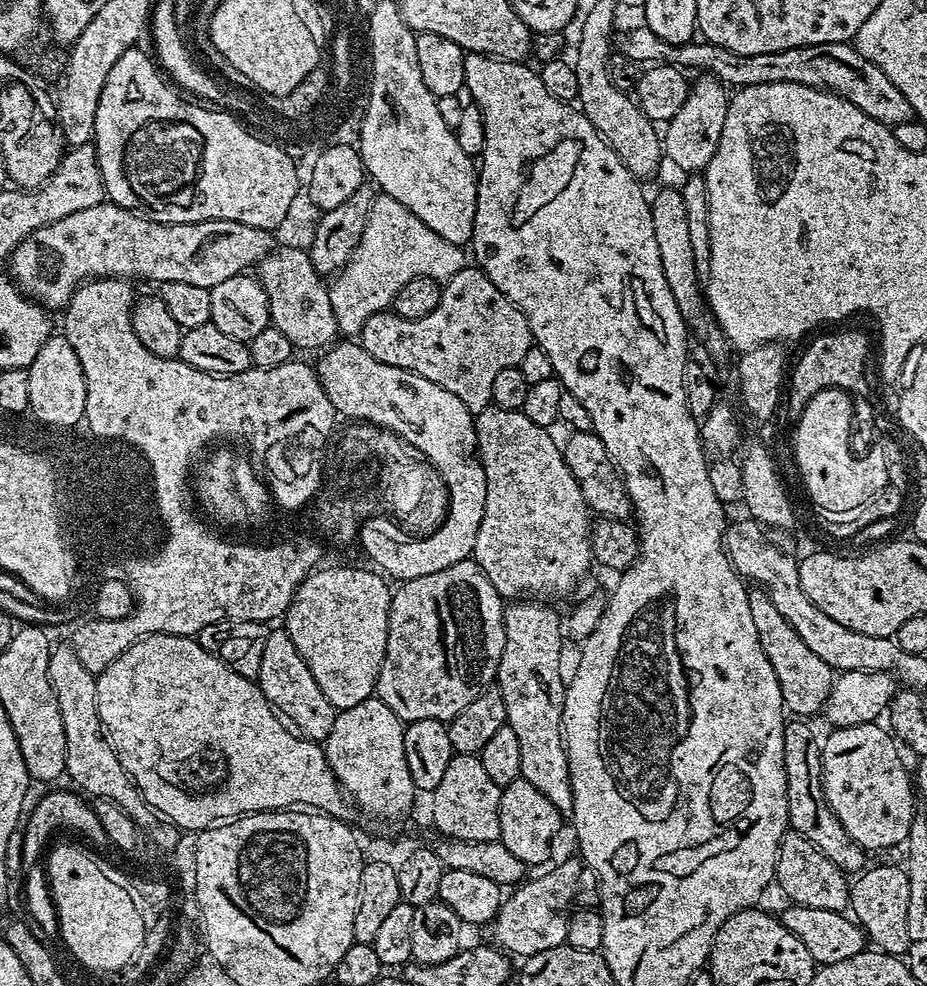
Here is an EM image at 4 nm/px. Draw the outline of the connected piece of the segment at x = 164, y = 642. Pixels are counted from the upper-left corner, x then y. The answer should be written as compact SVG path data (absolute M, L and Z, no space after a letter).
M154 634L134 642L126 654L122 654L110 666L106 666L104 672L96 676L98 686L98 714L104 723L104 731L107 732L112 747L116 749L122 766L132 778L132 783L145 802L152 807L152 811L159 814L165 821L171 822L177 829L199 834L205 828L211 828L221 822L227 822L238 816L247 816L250 812L274 812L277 810L292 810L297 806L303 806L308 810L325 812L328 816L337 818L347 817L349 801L344 790L337 782L336 776L330 770L328 760L324 757L324 749L315 740L305 740L297 734L278 715L271 702L264 697L259 683L256 680L248 680L242 674L230 670L226 662L222 662L214 654L210 654L200 644L199 639L190 636L175 636L174 634Z

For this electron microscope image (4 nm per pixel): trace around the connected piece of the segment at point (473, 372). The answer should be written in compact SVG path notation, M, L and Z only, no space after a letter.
M466 266L447 280L443 285L434 314L426 314L426 318L417 320L404 320L391 310L379 312L374 314L374 318L366 321L366 326L362 326L358 342L370 354L374 354L378 362L386 362L386 366L398 366L402 370L410 370L442 386L442 390L450 390L450 394L454 394L454 398L458 398L458 402L462 402L462 406L466 406L466 410L470 410L473 414L492 404L494 377L507 368L518 368L526 350L534 347L528 319L476 266Z

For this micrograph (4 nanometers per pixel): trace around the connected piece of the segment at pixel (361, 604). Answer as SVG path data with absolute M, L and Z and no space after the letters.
M317 567L308 575L298 586L298 590L294 594L294 598L290 602L288 611L282 617L282 627L285 632L290 634L290 638L294 641L294 646L298 646L298 654L302 654L302 662L306 662L306 666L310 666L310 674L314 674L314 682L318 682L318 687L322 689L322 694L326 694L326 698L338 710L349 708L350 706L358 706L358 702L373 699L376 691L376 679L382 670L382 662L386 654L386 638L388 637L388 615L390 614L390 606L392 605L393 589L388 588L389 581L385 579L379 571L368 568L324 568Z

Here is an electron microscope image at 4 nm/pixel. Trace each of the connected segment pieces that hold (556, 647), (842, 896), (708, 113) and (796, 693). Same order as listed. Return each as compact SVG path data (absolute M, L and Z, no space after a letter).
M520 598L509 603L504 609L504 629L506 646L502 646L502 658L494 681L495 687L506 702L506 718L510 730L518 738L522 753L521 777L530 786L535 786L541 794L546 794L550 802L561 814L572 811L574 794L570 786L570 766L564 753L564 731L562 730L562 710L564 709L564 689L566 676L560 673L560 636L562 640L562 616L555 612L548 602L537 602L532 598Z
M791 830L784 833L776 855L775 887L780 887L791 903L814 906L814 910L844 912L850 904L849 877L826 854L822 854L810 841Z
M700 74L691 81L688 97L674 118L667 121L662 132L663 155L672 159L684 174L700 174L707 168L710 158L718 150L718 138L722 138L722 126L726 123L726 110L730 92L711 74Z
M752 586L748 588L750 614L754 617L754 627L758 630L758 642L762 642L762 650L774 668L774 678L778 678L778 686L782 690L784 707L793 717L812 718L824 707L834 679L834 673L818 654L810 651L810 646L798 638L798 630L774 610L772 600L764 593L763 588Z

